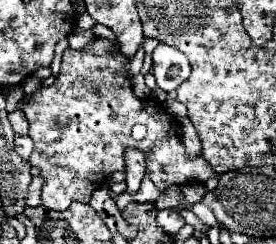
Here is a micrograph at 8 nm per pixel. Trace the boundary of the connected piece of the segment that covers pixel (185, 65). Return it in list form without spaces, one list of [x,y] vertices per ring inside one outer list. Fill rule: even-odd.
[[[159,43],[151,57],[153,57],[151,73],[157,79],[157,87],[161,87],[163,91],[175,91],[191,73],[189,59],[175,47]]]

